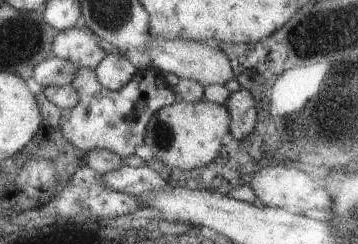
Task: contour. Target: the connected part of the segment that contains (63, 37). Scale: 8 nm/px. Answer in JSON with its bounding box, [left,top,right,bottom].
[50,23,107,69]

